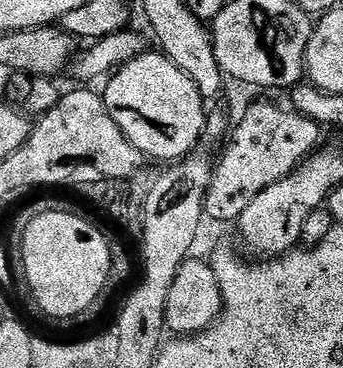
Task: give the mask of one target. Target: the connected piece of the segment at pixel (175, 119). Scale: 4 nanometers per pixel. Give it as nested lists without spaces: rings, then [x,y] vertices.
[[[154,54],[138,55],[118,68],[106,80],[107,88],[102,88],[103,104],[109,109],[109,117],[117,121],[117,129],[148,160],[178,161],[196,150],[199,138],[205,135],[209,111],[203,108],[205,101],[189,73],[177,69],[166,55]]]

